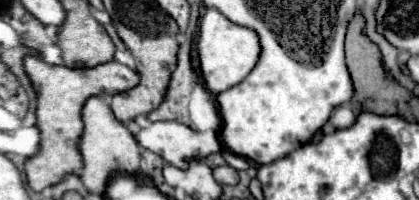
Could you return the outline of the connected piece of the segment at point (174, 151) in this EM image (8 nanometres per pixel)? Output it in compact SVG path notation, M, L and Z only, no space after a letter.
M152 122L136 136L142 148L162 156L176 168L186 170L192 160L204 160L222 150L218 132L196 132L182 122Z

